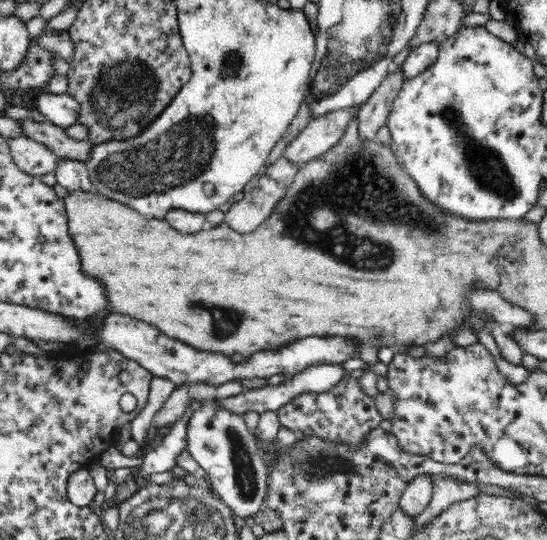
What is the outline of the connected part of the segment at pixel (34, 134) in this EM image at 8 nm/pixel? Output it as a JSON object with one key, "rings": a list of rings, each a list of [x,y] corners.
{"rings":[[[29,118],[20,119],[18,123],[20,123],[20,135],[41,142],[53,150],[59,158],[74,158],[82,162],[88,160],[93,144],[70,137],[62,127],[50,121],[38,123]]]}

